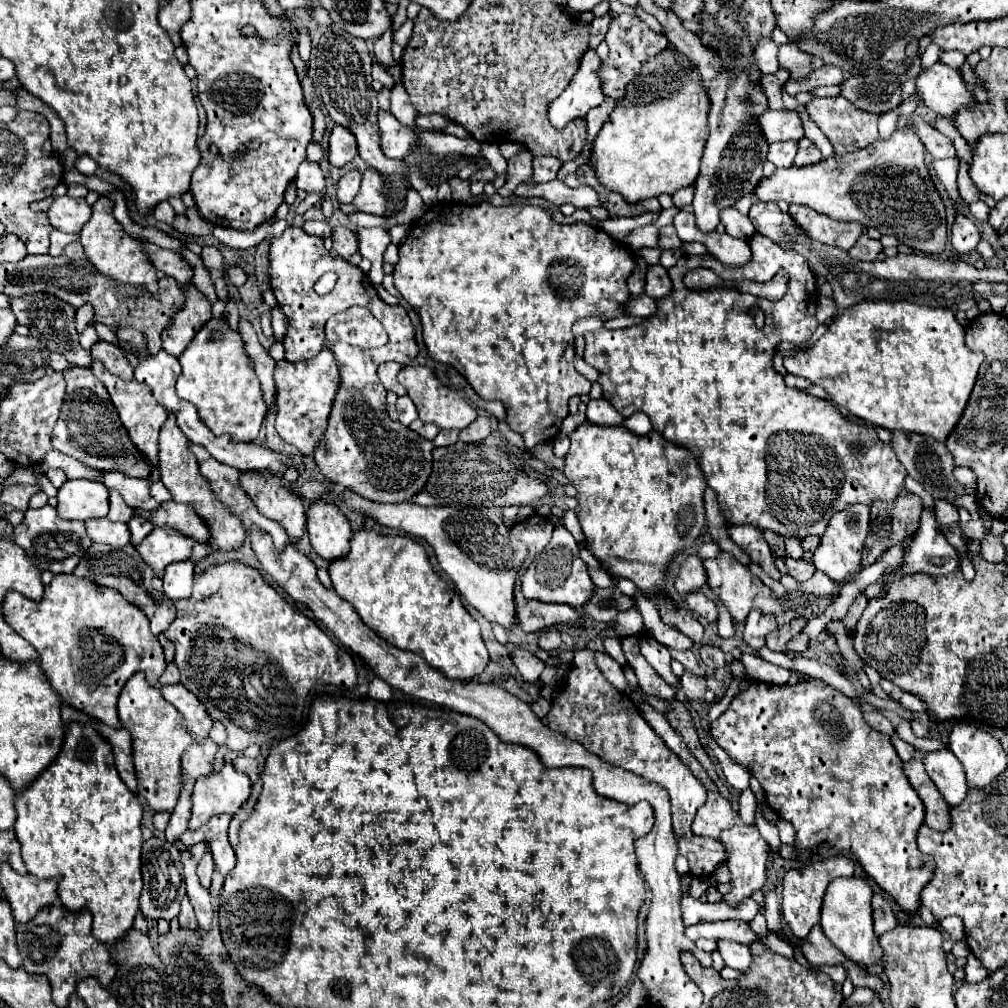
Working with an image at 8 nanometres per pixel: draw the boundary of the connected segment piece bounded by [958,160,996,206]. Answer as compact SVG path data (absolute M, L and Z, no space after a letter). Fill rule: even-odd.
M960 160L958 186L960 186L960 196L964 198L964 202L982 200L982 202L986 202L988 206L994 206L994 204L996 204L996 200L992 200L988 194L984 194L984 192L980 192L980 190L976 188L976 184L972 182L972 178L968 176L968 162L966 162L966 160Z

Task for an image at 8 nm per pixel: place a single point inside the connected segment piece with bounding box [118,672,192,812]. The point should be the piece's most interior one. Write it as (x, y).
(159, 737)

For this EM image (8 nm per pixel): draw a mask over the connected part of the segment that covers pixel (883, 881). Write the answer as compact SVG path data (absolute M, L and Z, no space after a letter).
M748 678L748 688L742 690L736 698L734 698L738 704L730 704L726 712L720 714L718 720L714 720L710 724L710 734L712 738L716 740L718 746L722 746L736 762L744 764L746 768L750 768L750 772L756 776L756 780L760 782L760 786L764 788L766 792L766 802L772 810L776 810L776 814L780 814L780 818L788 820L794 830L796 830L796 844L794 848L798 850L800 854L800 860L808 860L808 854L810 854L810 848L816 848L818 844L822 842L830 842L832 848L840 850L840 852L852 852L856 856L856 860L862 864L862 868L866 870L866 874L882 888L886 890L900 908L904 908L906 912L914 914L918 908L920 908L920 890L932 880L934 876L934 860L926 854L922 854L916 846L916 834L918 834L918 828L922 826L922 820L924 820L924 806L920 806L920 798L918 794L912 790L908 778L904 778L904 772L902 772L902 760L898 758L892 742L890 742L890 736L886 734L880 734L876 730L872 730L866 722L864 722L864 716L862 716L862 710L858 706L858 702L854 702L852 698L844 696L840 690L832 688L830 684L818 680L818 678L804 678L800 680L798 684L790 686L790 684L782 684L782 686L776 686L776 684L768 684L768 682L760 682L760 680L752 680Z

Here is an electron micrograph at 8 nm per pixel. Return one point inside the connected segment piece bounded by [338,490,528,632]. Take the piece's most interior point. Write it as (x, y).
(474, 547)

